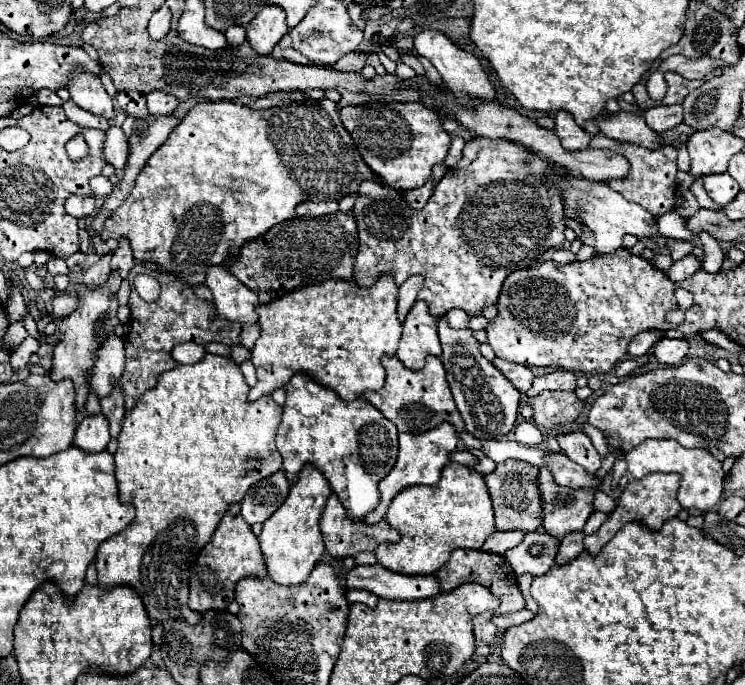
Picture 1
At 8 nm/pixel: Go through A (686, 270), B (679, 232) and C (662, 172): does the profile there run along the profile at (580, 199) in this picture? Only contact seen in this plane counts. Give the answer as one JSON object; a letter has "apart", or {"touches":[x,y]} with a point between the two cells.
{"A":{"touches":[682,257]},"B":{"touches":[668,236]},"C":{"touches":[630,200]}}

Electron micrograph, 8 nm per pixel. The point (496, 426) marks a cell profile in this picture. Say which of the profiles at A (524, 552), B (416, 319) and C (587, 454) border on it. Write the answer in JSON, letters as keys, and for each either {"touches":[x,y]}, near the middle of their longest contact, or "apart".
{"A":"apart","B":{"touches":[439,338]},"C":"apart"}

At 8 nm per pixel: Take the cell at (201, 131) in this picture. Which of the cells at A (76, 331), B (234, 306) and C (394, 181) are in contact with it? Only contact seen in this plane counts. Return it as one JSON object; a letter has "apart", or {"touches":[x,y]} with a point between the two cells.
{"A":{"touches":[118,273]},"B":{"touches":[208,266]},"C":{"touches":[358,148]}}

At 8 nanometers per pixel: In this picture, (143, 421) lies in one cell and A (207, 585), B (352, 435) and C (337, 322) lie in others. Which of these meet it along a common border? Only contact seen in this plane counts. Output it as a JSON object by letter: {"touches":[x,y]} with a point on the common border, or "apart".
{"A":{"touches":[203,547]},"B":{"touches":[275,439]},"C":{"touches":[258,398]}}

